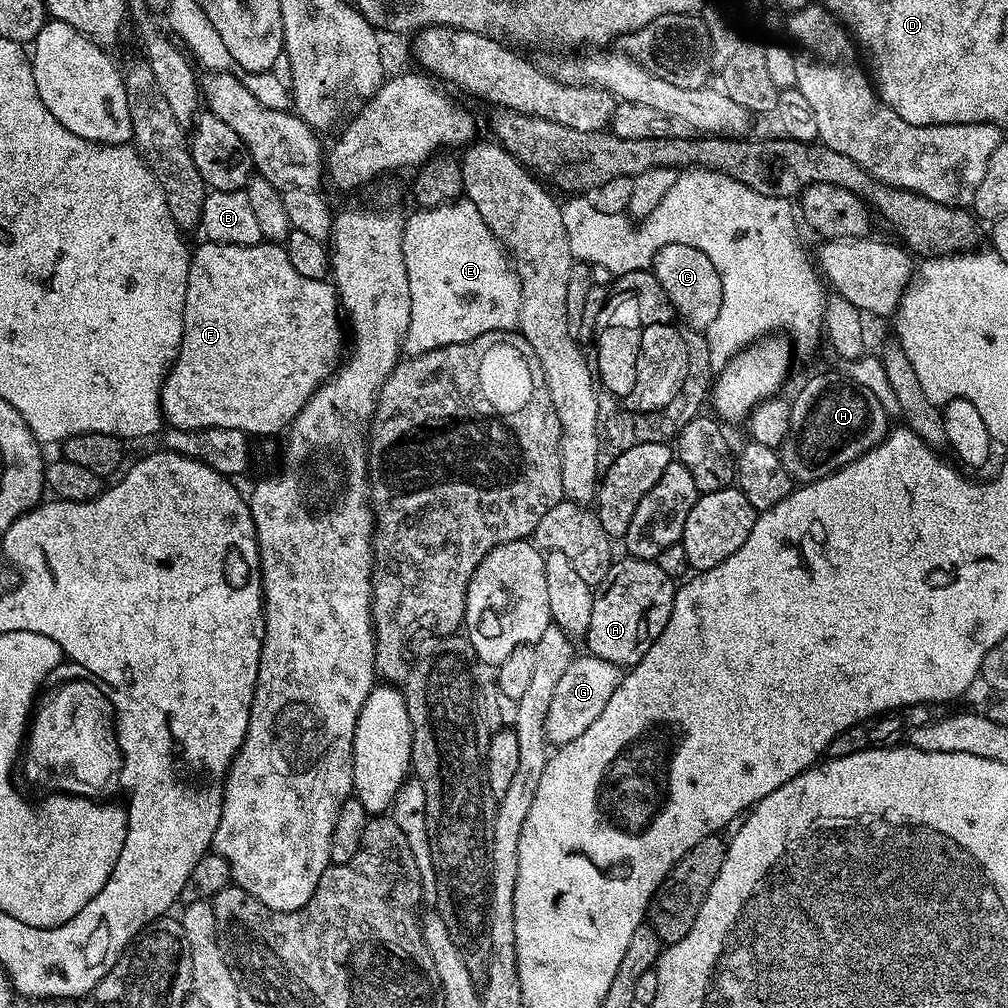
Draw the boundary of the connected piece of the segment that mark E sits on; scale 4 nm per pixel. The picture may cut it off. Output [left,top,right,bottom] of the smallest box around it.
[402,198,520,356]

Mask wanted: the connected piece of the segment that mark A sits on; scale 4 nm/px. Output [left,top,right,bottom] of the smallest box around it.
[586,559,677,670]

